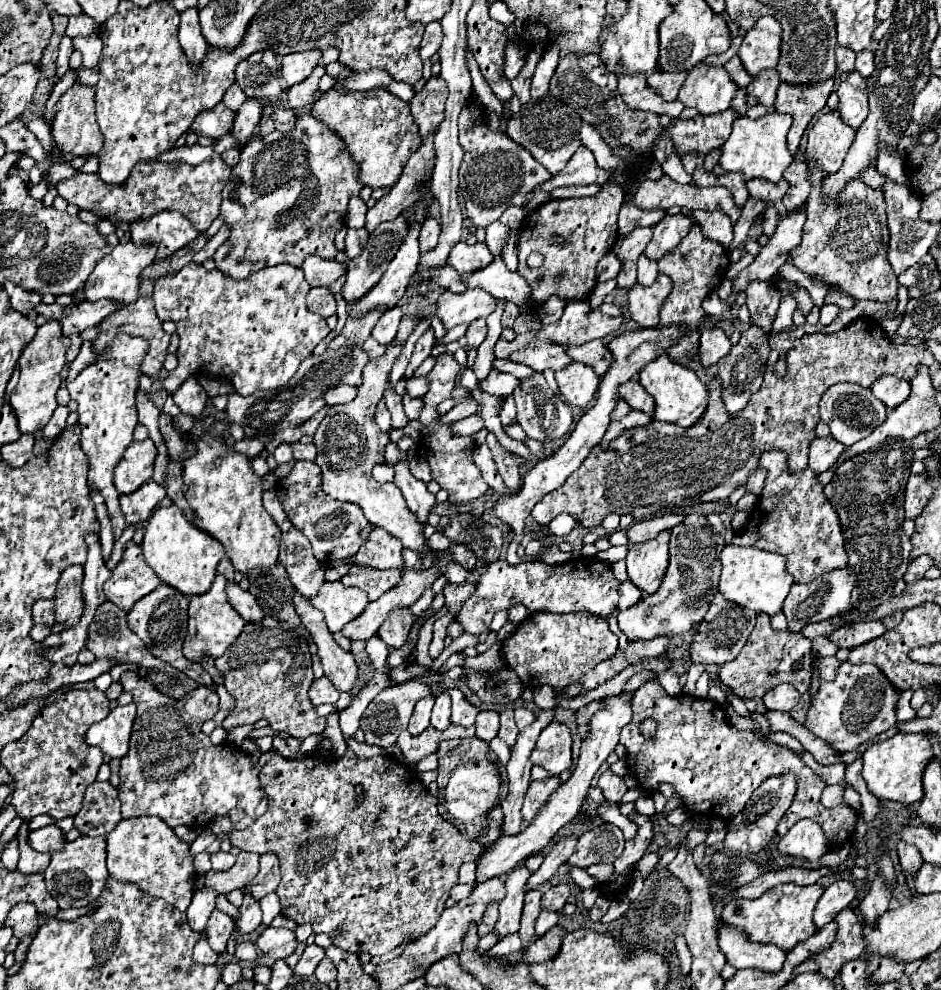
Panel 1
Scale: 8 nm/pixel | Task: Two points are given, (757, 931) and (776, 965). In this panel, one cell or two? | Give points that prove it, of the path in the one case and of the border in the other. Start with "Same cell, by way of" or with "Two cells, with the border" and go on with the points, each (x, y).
Two cells, with the border (721, 924), (741, 930), (751, 942), (771, 942), (771, 944), (781, 947), (787, 952)

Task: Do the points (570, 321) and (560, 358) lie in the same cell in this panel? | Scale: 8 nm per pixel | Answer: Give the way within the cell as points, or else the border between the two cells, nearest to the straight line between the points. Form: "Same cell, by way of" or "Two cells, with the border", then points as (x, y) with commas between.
Two cells, with the border (509, 358), (512, 353), (520, 349), (540, 345), (541, 342), (545, 341), (555, 343), (555, 346), (566, 346), (568, 348)

